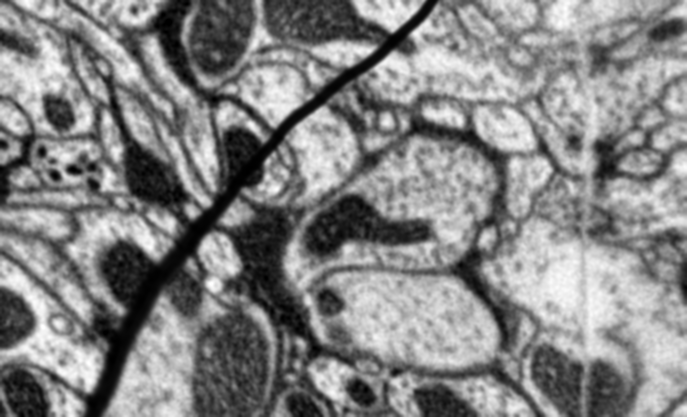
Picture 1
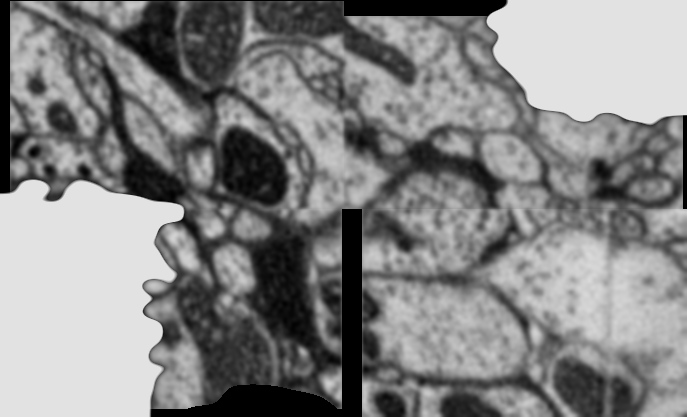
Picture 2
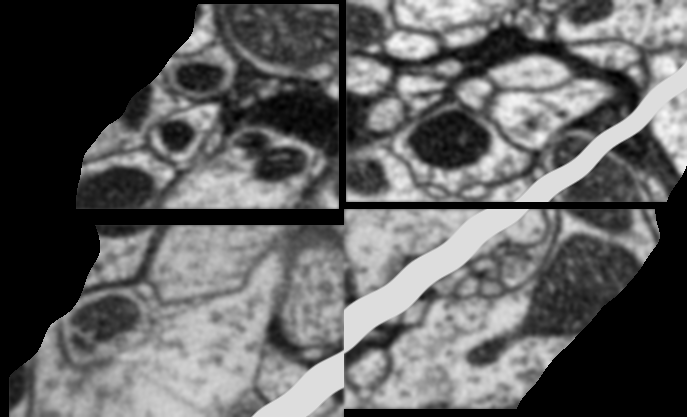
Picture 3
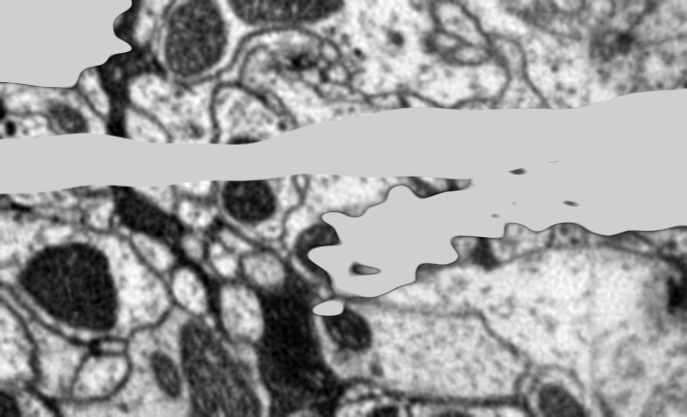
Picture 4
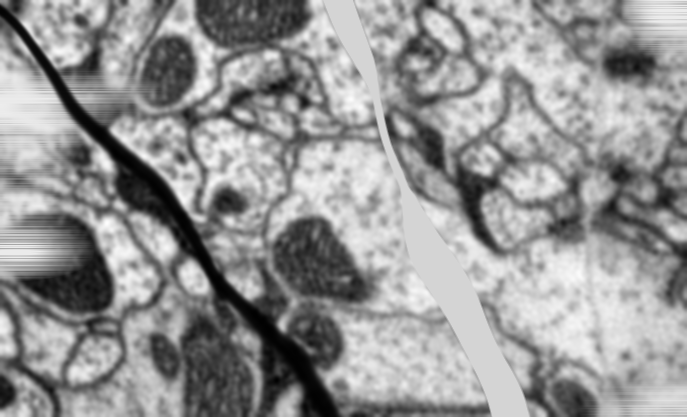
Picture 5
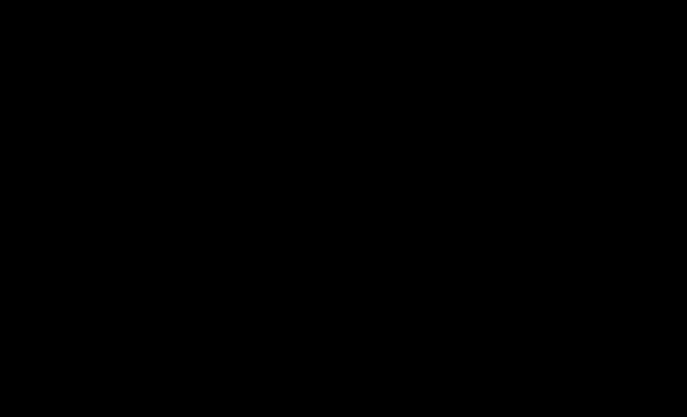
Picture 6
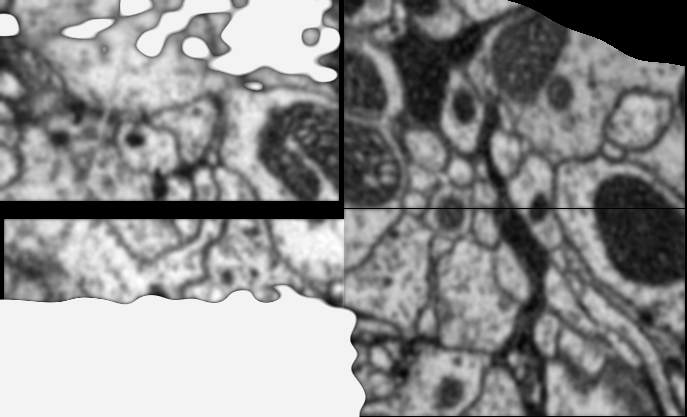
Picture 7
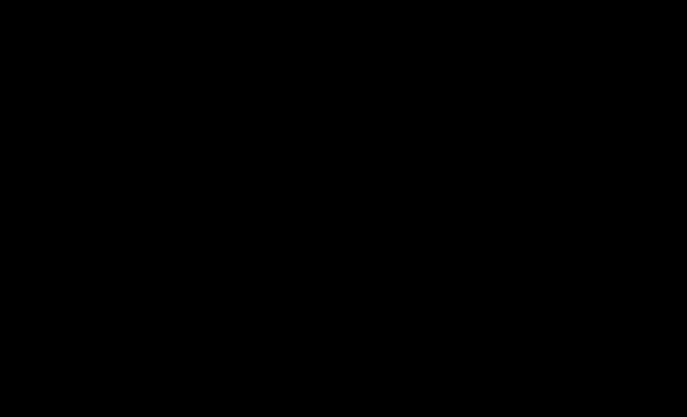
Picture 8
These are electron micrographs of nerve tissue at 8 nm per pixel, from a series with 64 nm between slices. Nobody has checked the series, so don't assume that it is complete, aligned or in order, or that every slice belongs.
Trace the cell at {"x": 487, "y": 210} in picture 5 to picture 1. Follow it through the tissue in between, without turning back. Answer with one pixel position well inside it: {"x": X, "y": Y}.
{"x": 524, "y": 176}

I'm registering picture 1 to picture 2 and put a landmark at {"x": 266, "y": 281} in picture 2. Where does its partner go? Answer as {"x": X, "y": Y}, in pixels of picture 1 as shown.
{"x": 252, "y": 276}

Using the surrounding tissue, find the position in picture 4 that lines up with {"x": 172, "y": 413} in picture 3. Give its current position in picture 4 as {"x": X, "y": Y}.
{"x": 609, "y": 297}

